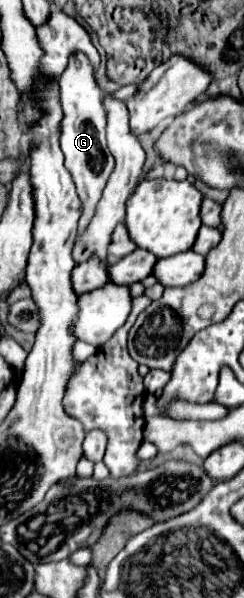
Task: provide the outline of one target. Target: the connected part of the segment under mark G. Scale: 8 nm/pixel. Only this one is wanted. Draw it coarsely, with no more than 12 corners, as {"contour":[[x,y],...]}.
{"contour":[[82,51],[58,79],[60,147],[88,227],[114,169],[102,91]]}

